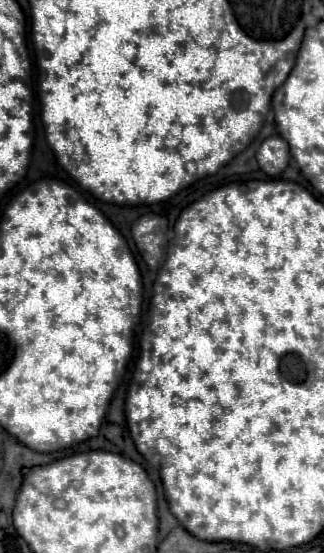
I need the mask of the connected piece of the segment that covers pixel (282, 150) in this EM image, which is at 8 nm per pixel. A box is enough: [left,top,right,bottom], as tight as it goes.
[257,136,291,178]

